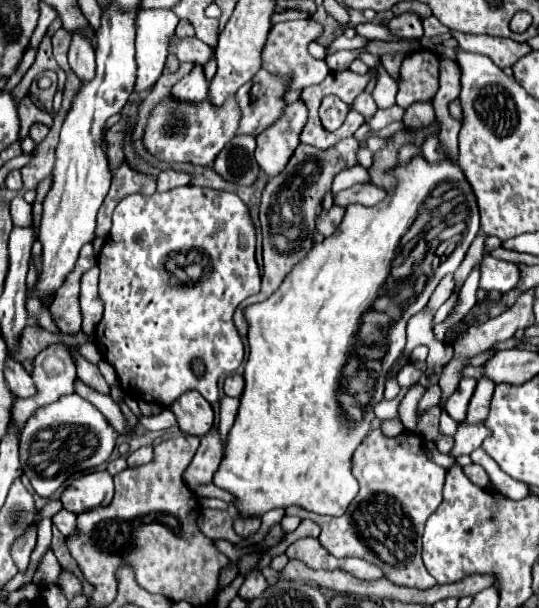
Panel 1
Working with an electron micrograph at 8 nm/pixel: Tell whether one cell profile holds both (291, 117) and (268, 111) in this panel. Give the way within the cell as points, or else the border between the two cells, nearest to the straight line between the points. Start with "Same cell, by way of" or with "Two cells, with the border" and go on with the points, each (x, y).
Two cells, with the border (256, 137), (259, 136), (266, 128), (268, 128), (268, 126), (271, 126), (273, 123), (276, 123), (276, 120), (280, 119), (284, 106), (286, 105)

